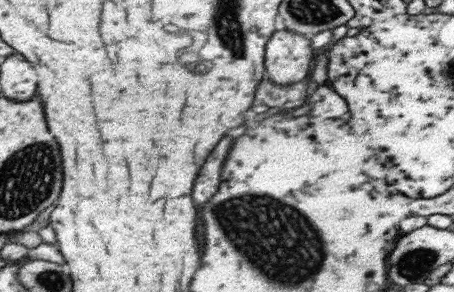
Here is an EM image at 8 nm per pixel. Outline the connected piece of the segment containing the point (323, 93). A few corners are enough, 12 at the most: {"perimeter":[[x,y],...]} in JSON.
{"perimeter":[[326,85],[307,95],[310,115],[344,117],[346,101]]}

